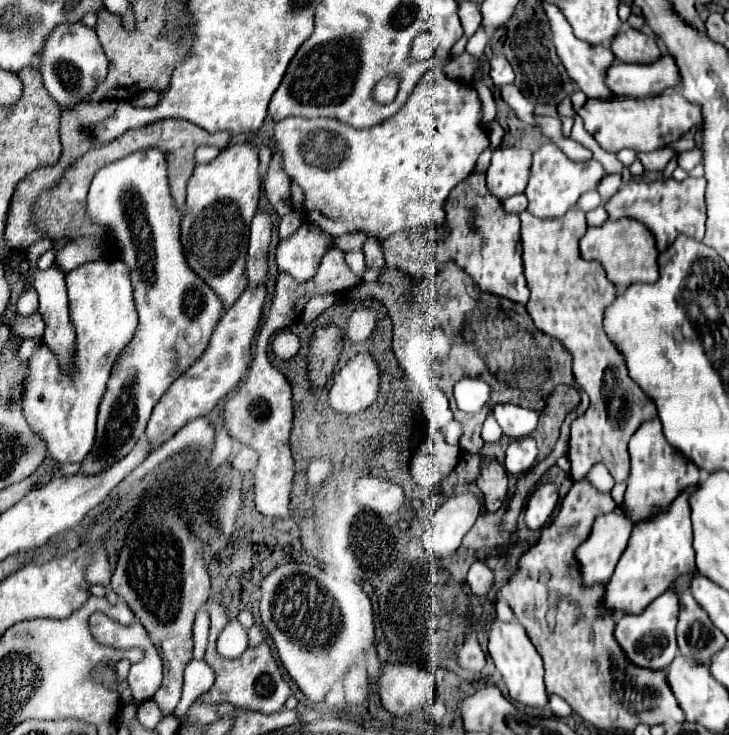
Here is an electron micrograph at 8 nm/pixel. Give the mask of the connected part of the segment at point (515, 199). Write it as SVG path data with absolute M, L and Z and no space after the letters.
M518 193L518 195L512 195L512 197L502 199L502 205L504 205L504 211L506 211L506 213L516 213L516 215L520 215L522 211L526 211L528 201L526 201L526 197L524 197L522 193Z

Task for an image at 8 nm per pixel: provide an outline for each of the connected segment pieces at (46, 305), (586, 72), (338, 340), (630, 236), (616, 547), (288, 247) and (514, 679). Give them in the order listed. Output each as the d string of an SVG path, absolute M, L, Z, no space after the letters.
M52 265L46 271L36 271L34 289L40 297L40 315L44 317L46 331L44 343L58 355L62 367L72 365L74 355L74 327L68 319L68 297L64 271L58 265Z
M544 3L544 9L546 9L546 15L548 15L548 21L550 21L550 27L552 27L552 41L556 45L556 51L558 51L558 57L562 61L562 65L566 67L568 75L572 81L576 81L578 89L584 91L588 97L602 97L602 99L608 99L612 97L612 91L604 85L604 77L606 77L606 71L610 65L618 63L618 59L614 57L614 53L606 47L598 47L598 49L590 49L590 45L586 45L584 41L576 39L568 21L564 19L564 15L560 13L560 9L556 5L550 5L550 3Z
M326 325L314 331L308 351L308 379L314 389L326 387L328 381L334 377L334 369L340 359L342 345L344 345L344 337L340 327Z
M630 217L622 219L606 219L598 227L588 227L586 235L580 239L580 255L582 259L594 259L602 263L608 279L616 285L616 289L624 291L632 283L654 283L658 279L658 249L652 233Z
M618 509L596 517L590 537L576 551L584 583L592 585L612 577L614 567L628 545L630 533L632 521Z
M302 225L292 237L278 243L278 269L290 273L298 283L312 279L328 247L328 233L318 227Z
M494 621L490 627L490 643L488 643L488 653L502 675L504 685L508 687L508 693L514 701L528 705L528 707L546 707L548 703L548 693L544 687L544 669L542 669L542 657L538 655L536 647L528 639L526 631L518 621L512 623L502 623Z

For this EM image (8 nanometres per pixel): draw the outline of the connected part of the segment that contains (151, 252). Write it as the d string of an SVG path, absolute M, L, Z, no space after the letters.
M146 149L146 151L136 151L116 163L102 167L94 175L88 191L88 199L86 199L86 215L90 217L90 221L94 225L112 229L118 241L120 259L130 269L134 305L136 305L140 323L134 339L120 353L118 361L112 367L106 393L98 407L96 441L92 445L92 451L80 465L80 473L84 475L98 475L130 453L130 449L142 437L154 405L164 397L164 393L174 383L174 379L180 377L186 371L186 367L190 367L202 355L218 319L224 313L224 305L220 297L202 279L194 281L194 289L170 289L170 249L162 249L162 197L150 197L150 193L154 193L154 185L150 185L150 149Z

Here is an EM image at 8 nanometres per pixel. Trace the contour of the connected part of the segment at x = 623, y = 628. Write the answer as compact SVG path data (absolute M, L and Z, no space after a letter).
M668 589L662 593L662 597L656 597L640 615L622 615L616 623L616 637L622 649L626 649L626 655L642 667L666 667L670 661L678 655L678 643L676 643L676 623L678 623L678 609L680 599L678 593Z

